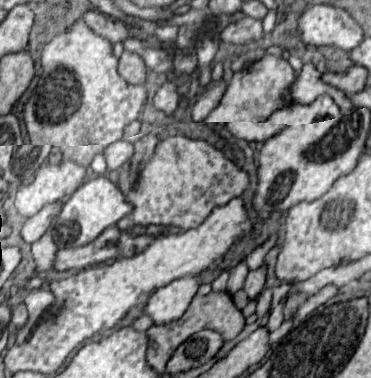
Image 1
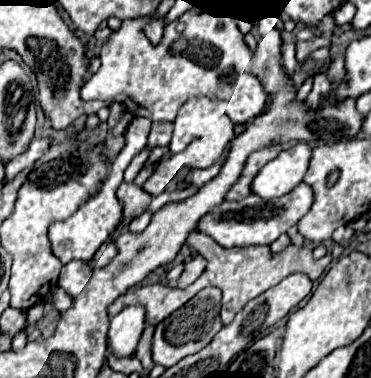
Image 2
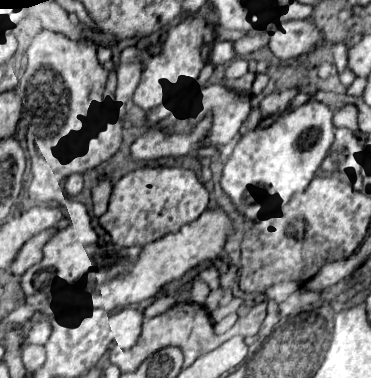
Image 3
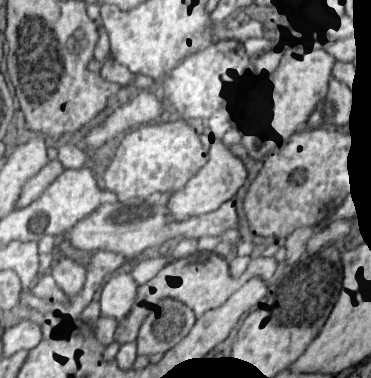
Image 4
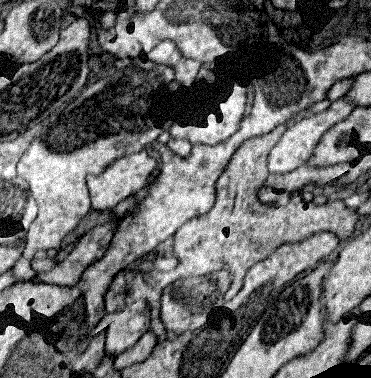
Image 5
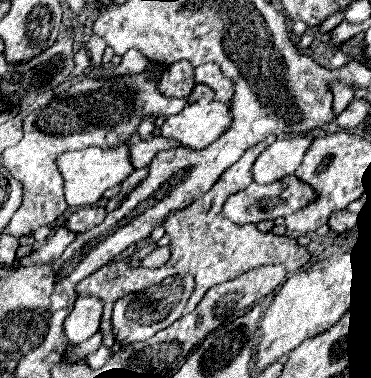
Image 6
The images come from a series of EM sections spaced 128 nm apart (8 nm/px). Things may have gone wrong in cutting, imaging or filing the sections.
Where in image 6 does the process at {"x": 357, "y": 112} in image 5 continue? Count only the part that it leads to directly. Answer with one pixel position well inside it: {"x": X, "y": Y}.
{"x": 340, "y": 167}

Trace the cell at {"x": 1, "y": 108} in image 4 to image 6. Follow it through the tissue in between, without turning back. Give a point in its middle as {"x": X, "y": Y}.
{"x": 33, "y": 23}

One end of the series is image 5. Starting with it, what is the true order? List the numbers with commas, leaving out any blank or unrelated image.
5, 6, 2, 4, 3, 1

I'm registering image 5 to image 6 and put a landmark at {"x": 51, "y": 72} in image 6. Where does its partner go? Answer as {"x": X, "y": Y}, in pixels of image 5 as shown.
{"x": 53, "y": 90}

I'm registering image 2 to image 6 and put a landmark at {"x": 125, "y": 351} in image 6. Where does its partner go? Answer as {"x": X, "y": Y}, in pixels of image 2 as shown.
{"x": 163, "y": 370}

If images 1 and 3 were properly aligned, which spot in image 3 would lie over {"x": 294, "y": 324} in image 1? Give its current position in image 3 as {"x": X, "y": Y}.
{"x": 254, "y": 347}

